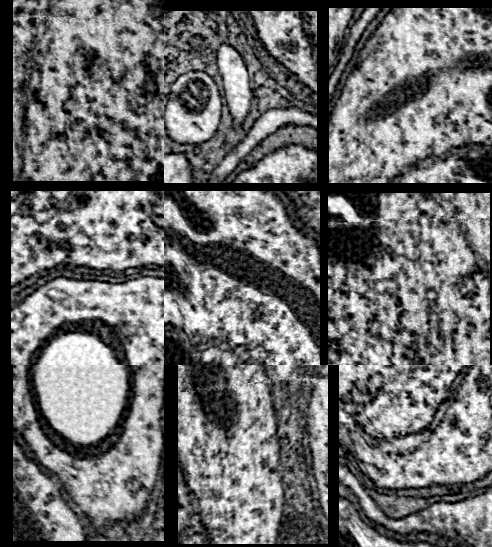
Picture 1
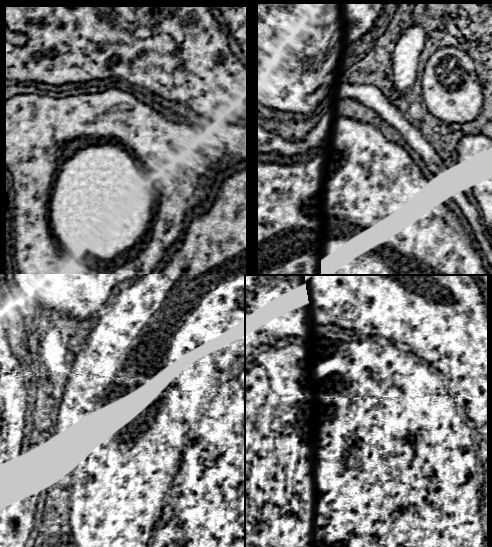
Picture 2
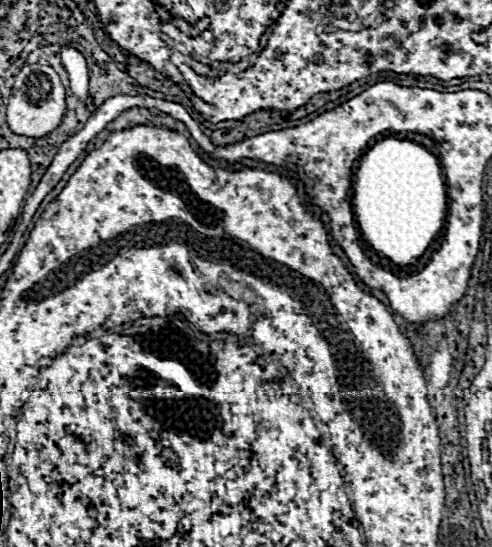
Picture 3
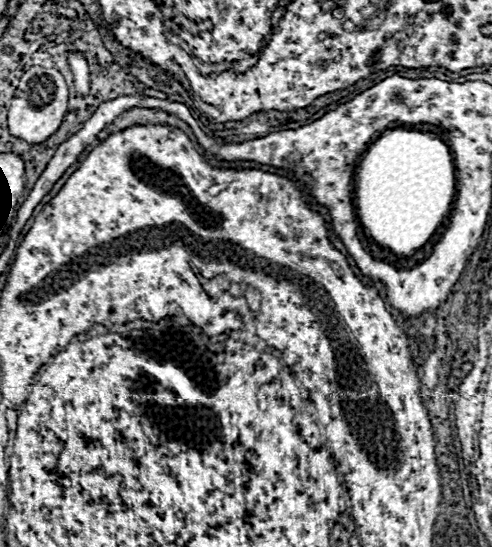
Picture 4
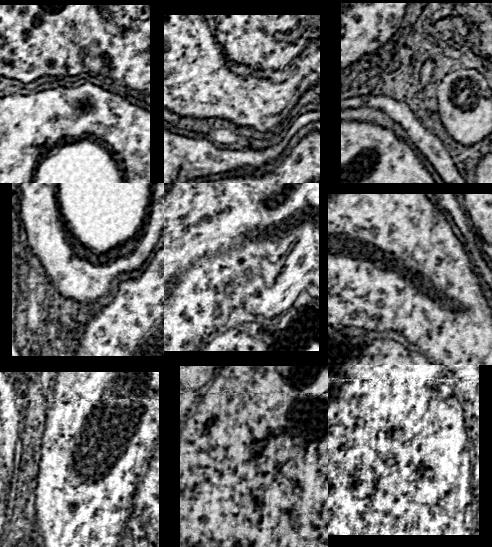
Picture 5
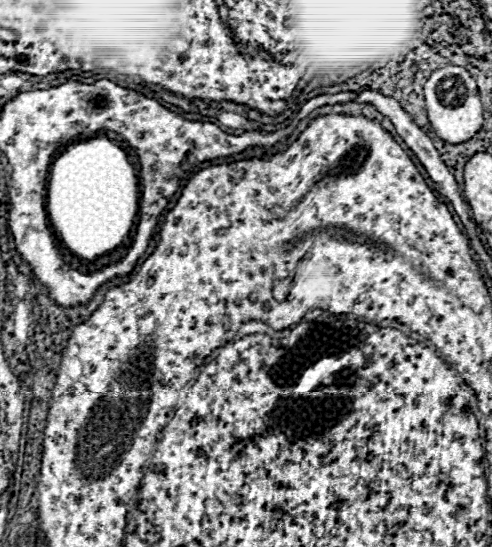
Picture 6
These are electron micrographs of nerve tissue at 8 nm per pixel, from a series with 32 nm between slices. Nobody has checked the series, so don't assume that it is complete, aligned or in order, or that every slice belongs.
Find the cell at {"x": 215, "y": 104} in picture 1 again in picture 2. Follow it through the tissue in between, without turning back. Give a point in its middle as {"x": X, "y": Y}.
{"x": 450, "y": 87}

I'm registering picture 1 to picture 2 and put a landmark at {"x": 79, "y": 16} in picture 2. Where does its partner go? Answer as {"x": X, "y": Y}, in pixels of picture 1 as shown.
{"x": 103, "y": 199}

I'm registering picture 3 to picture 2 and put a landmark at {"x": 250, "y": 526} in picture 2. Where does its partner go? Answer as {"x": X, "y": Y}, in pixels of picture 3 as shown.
{"x": 262, "y": 525}

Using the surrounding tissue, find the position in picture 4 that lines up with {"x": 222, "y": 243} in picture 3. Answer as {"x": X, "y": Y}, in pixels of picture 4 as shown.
{"x": 222, "y": 246}

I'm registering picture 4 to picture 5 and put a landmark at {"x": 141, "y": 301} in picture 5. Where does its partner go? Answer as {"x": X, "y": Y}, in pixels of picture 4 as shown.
{"x": 360, "y": 306}

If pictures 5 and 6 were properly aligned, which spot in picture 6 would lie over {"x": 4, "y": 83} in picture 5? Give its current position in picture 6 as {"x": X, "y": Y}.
{"x": 19, "y": 79}

